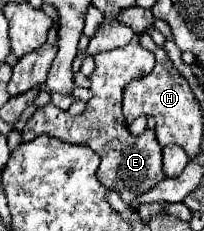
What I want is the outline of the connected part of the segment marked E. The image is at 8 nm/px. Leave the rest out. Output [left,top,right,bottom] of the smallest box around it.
[23,35,165,205]

